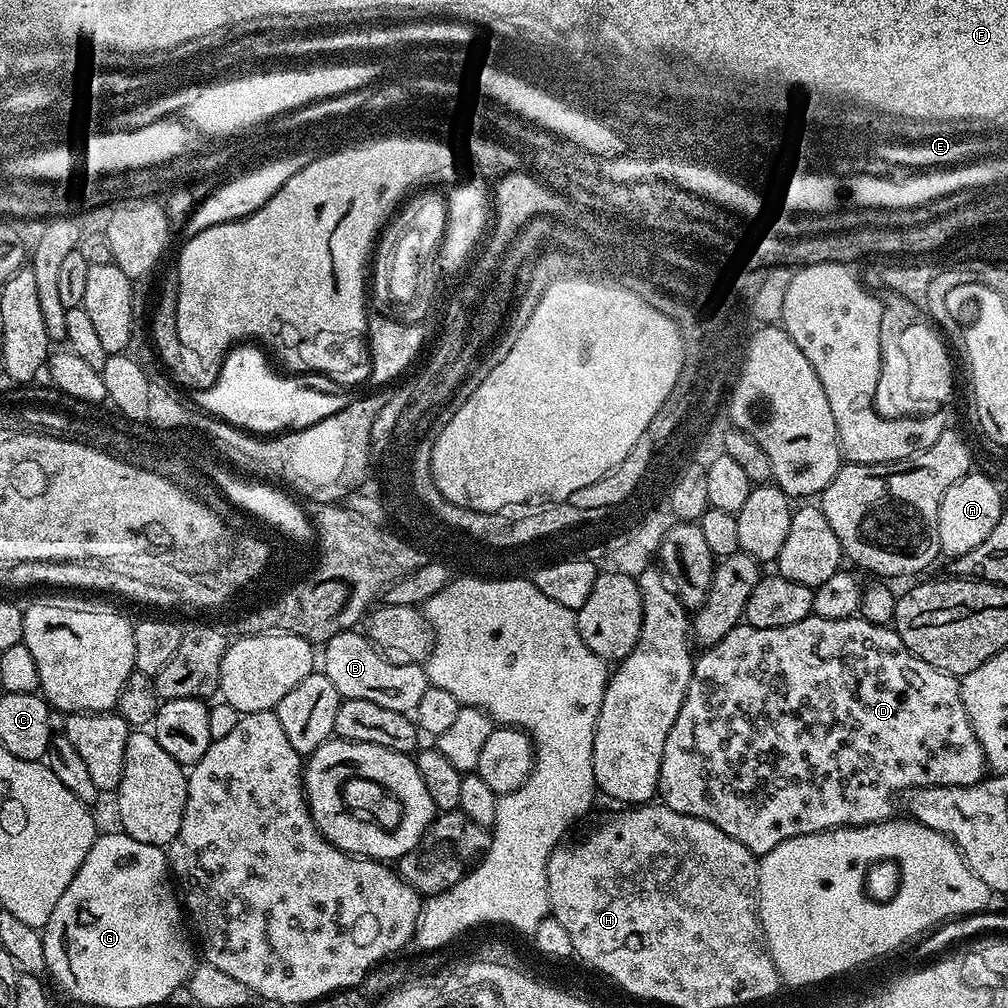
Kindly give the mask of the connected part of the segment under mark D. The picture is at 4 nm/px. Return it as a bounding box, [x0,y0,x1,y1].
[658,614,986,858]

